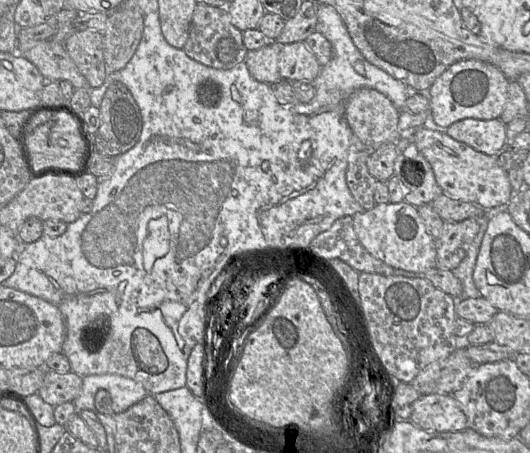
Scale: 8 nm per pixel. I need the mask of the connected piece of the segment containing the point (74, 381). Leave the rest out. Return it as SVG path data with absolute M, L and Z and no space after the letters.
M46 371L37 394L48 404L57 406L73 402L81 392L82 377L70 371L65 374Z

